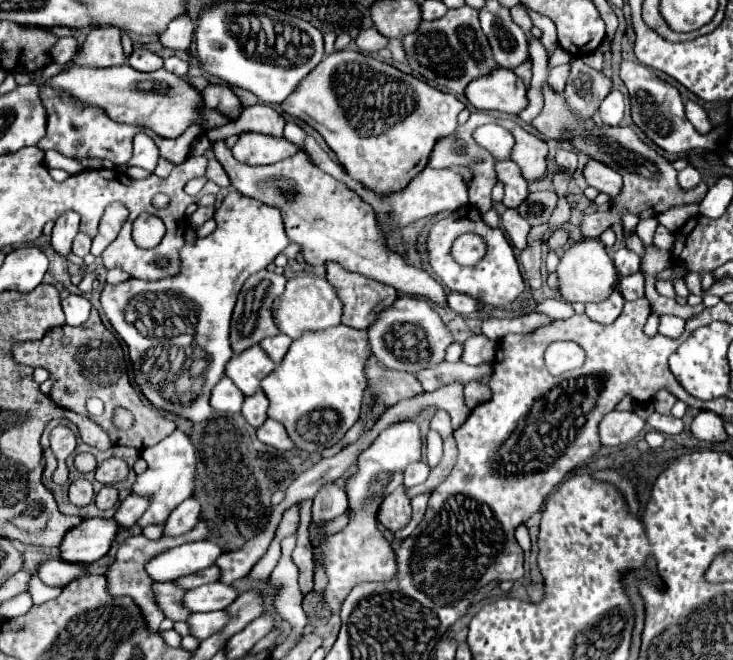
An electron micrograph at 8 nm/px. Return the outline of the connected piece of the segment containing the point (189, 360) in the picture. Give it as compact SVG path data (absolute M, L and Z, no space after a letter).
M230 191L222 199L214 219L218 225L208 237L198 237L180 249L178 275L158 281L130 277L116 285L106 283L100 293L110 325L128 345L140 393L160 411L184 417L194 425L212 413L210 393L232 357L228 337L238 291L250 275L266 269L290 243L280 211L238 191Z

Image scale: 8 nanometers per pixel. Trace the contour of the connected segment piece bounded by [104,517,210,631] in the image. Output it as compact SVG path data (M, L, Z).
M200 517L200 523L198 523L190 533L186 533L186 535L182 535L182 537L176 537L176 539L160 537L160 539L156 539L156 541L150 541L150 539L146 539L146 537L142 537L142 535L124 539L124 543L122 543L122 545L118 547L118 551L116 551L116 559L108 565L108 571L106 571L106 575L104 575L104 577L108 579L108 595L112 595L112 597L120 597L120 595L132 597L134 603L140 607L140 613L144 615L144 621L148 623L148 631L158 631L158 625L162 623L164 615L160 615L162 611L158 609L158 605L156 605L154 599L152 599L152 591L150 591L152 579L146 575L144 563L146 563L152 555L156 555L156 553L160 553L160 551L164 551L164 549L168 549L168 547L182 545L182 543L188 543L188 541L206 539L208 533L210 533L210 529L208 529L208 525L206 525L206 523L202 521L202 517Z

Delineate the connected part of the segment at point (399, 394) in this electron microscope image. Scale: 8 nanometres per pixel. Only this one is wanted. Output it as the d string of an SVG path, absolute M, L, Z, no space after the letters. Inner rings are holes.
M370 355L364 371L366 371L366 381L368 381L366 399L372 399L372 395L380 395L384 403L394 405L402 399L408 399L424 391L412 373L384 369L374 355Z

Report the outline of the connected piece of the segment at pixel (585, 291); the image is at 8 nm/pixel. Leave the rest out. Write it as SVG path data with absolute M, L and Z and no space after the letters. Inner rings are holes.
M582 239L582 241L572 243L562 253L560 263L556 267L556 275L558 275L558 293L568 303L574 303L574 301L600 303L612 293L612 289L618 281L618 273L612 263L612 257L606 253L604 245L598 239Z

